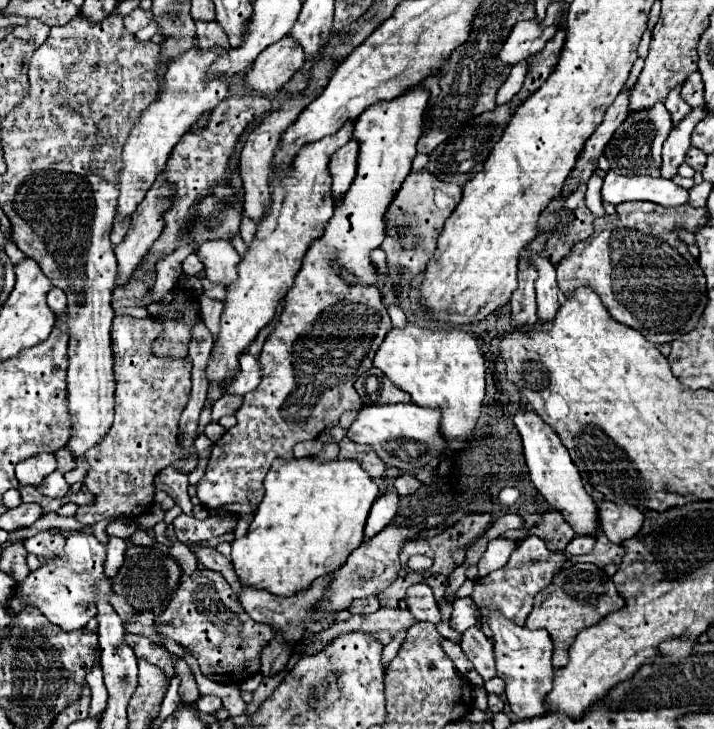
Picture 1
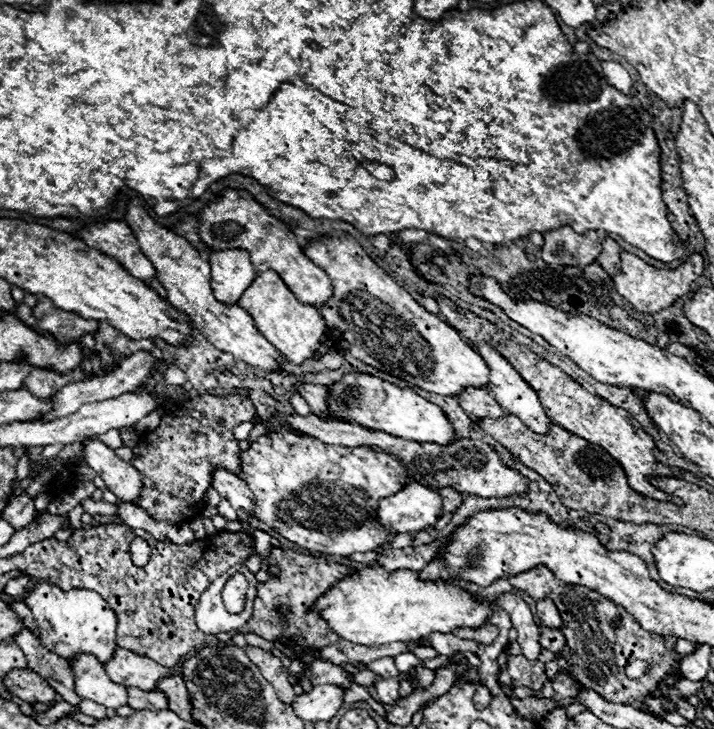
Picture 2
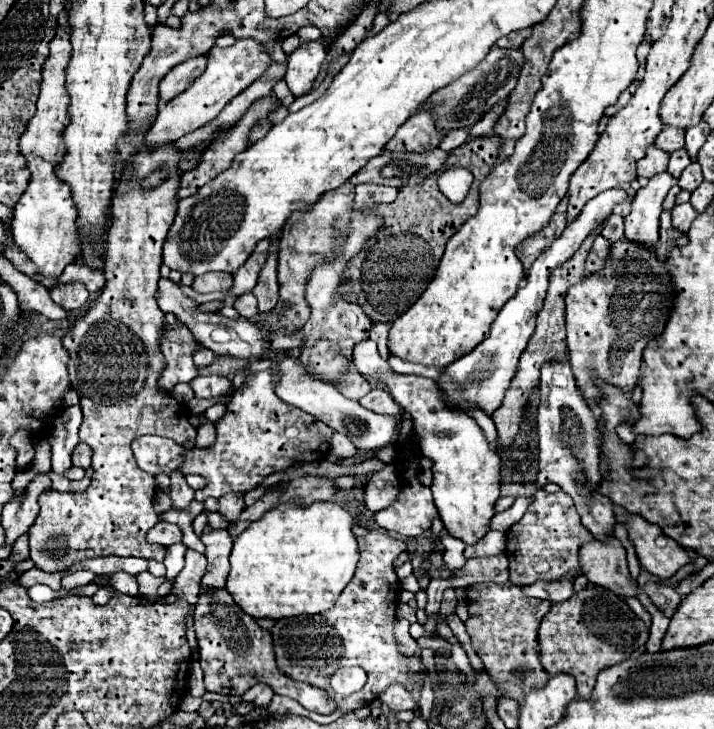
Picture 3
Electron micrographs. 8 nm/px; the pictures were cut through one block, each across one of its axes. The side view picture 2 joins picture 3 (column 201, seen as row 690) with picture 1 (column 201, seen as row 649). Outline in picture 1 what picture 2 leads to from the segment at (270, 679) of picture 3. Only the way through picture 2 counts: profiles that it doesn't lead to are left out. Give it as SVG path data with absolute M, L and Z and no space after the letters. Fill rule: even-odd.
M198 568L182 580L156 630L190 652L198 660L200 672L220 684L236 684L254 676L260 670L264 646L274 638L274 630L268 624L260 624L246 614L224 576L208 568ZM174 618L182 620L180 628L170 626Z

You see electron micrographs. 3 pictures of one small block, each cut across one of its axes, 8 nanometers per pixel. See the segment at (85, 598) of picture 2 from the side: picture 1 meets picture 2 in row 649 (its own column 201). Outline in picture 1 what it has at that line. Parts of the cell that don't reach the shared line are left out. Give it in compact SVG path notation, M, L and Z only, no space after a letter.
M194 46L170 60L162 82L162 92L158 92L156 100L146 110L140 112L138 122L134 124L126 144L122 146L122 170L118 172L120 196L116 216L128 218L134 214L136 206L142 202L142 198L154 184L156 176L164 170L172 148L180 142L180 138L204 112L216 108L228 96L230 84L224 76L208 78L212 62L216 62L224 52L226 50L222 46L214 46L208 50Z

